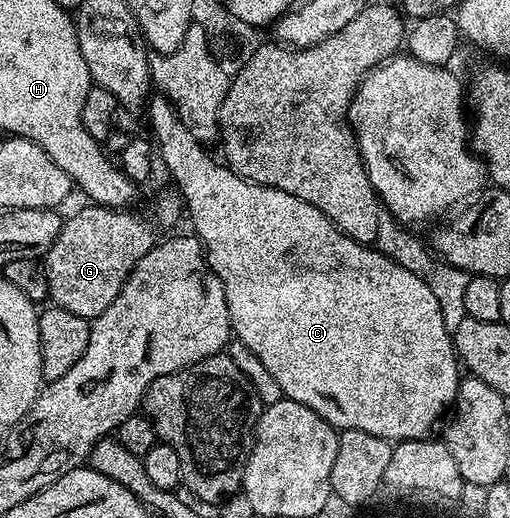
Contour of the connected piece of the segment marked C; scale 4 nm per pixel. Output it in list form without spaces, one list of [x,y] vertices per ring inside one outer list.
[[[151,95],[144,115],[150,119],[151,134],[149,135],[156,145],[156,152],[161,163],[162,160],[166,163],[171,178],[178,183],[177,189],[188,209],[188,220],[190,216],[191,222],[194,223],[193,235],[198,237],[202,248],[206,251],[206,260],[210,263],[210,269],[216,273],[224,286],[224,298],[228,302],[233,335],[244,346],[248,346],[248,350],[252,350],[256,358],[260,358],[261,364],[272,373],[272,378],[276,378],[283,397],[316,410],[320,418],[324,418],[338,430],[347,428],[364,430],[368,434],[376,434],[391,442],[427,439],[433,433],[430,431],[433,430],[434,423],[438,419],[439,421],[443,419],[442,411],[445,408],[447,411],[453,405],[460,379],[458,353],[454,350],[451,329],[444,326],[444,314],[440,314],[440,302],[436,302],[436,294],[432,294],[432,290],[428,290],[426,283],[416,278],[412,270],[404,270],[404,266],[400,266],[395,260],[379,252],[377,248],[356,242],[352,237],[343,234],[323,212],[316,210],[316,206],[308,206],[308,202],[300,198],[292,198],[292,194],[284,194],[284,190],[276,190],[263,184],[252,184],[243,176],[235,174],[228,166],[223,166],[221,163],[218,165],[202,149],[205,147],[200,143],[190,125],[185,124],[179,118],[178,111],[167,96]]]

